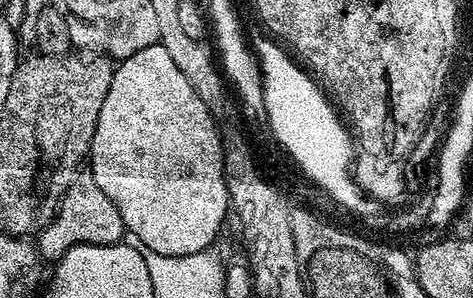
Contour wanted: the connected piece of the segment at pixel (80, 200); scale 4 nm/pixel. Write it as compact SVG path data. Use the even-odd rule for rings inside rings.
M80 174L66 190L56 210L56 216L39 231L39 258L41 261L59 262L71 248L79 244L119 244L125 239L126 229L118 206L98 190L91 175Z

